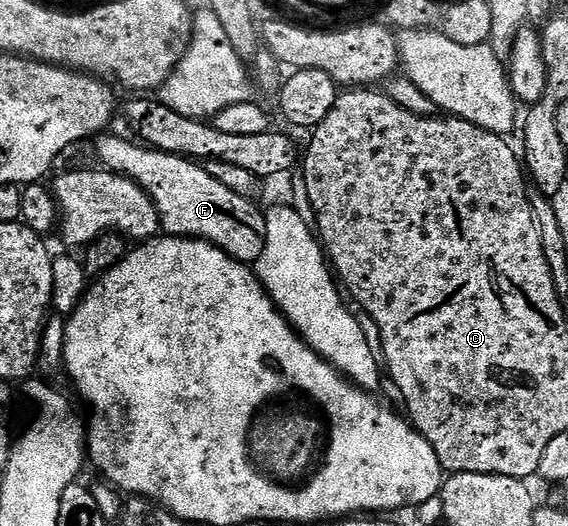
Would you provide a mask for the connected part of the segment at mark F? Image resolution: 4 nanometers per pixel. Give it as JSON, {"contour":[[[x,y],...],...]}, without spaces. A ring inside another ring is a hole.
{"contour":[[[102,134],[96,140],[97,159],[101,162],[98,164],[106,171],[134,179],[148,193],[159,213],[161,230],[166,236],[201,239],[223,249],[223,253],[243,264],[256,264],[257,258],[263,253],[263,245],[267,245],[267,225],[265,211],[254,200],[239,197],[239,193],[231,193],[231,189],[227,189],[223,181],[215,181],[215,177],[211,177],[211,173],[207,173],[207,169],[200,162],[184,159],[181,155],[172,155],[166,151],[157,151],[148,145],[138,145],[132,138],[120,139],[117,135],[109,134]]]}

